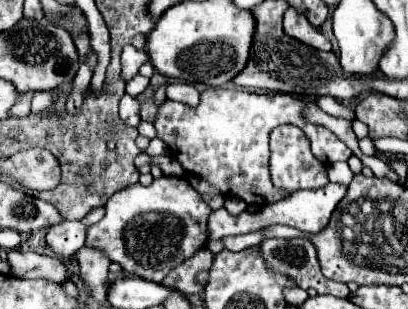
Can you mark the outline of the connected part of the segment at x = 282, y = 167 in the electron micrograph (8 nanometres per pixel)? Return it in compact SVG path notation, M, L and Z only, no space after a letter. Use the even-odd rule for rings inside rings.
M282 125L280 129L274 129L270 137L270 151L272 151L270 173L276 187L288 189L292 193L298 189L318 189L328 183L326 165L316 161L316 157L310 151L310 141L302 129L294 125Z

